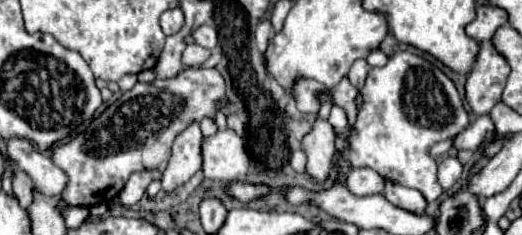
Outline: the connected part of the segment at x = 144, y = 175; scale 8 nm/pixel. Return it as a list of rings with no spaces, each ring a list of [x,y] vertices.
[[[140,170],[140,172],[134,172],[126,186],[122,188],[122,192],[118,194],[120,198],[120,204],[122,206],[132,206],[136,204],[144,194],[146,194],[146,186],[152,182],[152,180],[160,180],[162,178],[162,172],[158,170]]]

